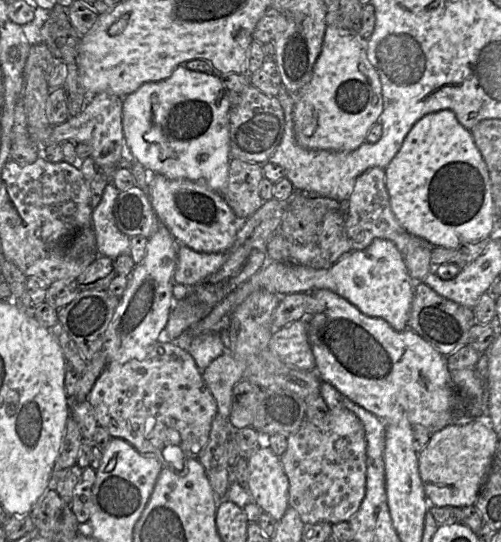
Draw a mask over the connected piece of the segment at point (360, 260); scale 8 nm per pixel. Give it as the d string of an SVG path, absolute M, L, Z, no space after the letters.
M375 239L364 250L352 250L334 264L323 269L314 269L299 263L269 261L249 279L228 293L207 316L197 321L187 332L194 336L203 333L221 333L227 330L227 316L250 294L257 291L268 291L281 297L292 293L310 293L318 289L333 291L356 306L363 314L382 318L395 331L404 331L408 328L414 284L415 281L409 275L403 255L392 241L385 239Z

